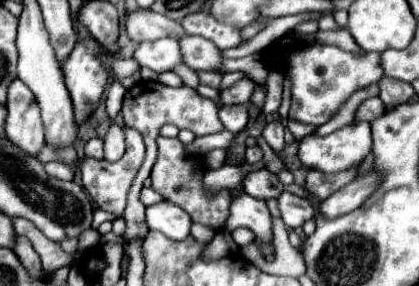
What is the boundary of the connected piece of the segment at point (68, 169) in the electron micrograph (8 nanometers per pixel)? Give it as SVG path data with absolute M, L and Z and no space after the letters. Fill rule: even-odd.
M57 160L57 162L47 162L45 164L45 170L49 174L53 174L55 178L59 180L73 180L75 178L75 172L77 172L77 162L75 164L67 164L63 160Z

